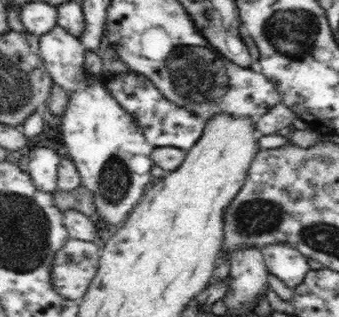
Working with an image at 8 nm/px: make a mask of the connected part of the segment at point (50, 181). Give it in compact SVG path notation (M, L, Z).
M49 147L33 148L25 160L24 168L33 184L45 192L57 192L58 170L61 164L59 153Z

